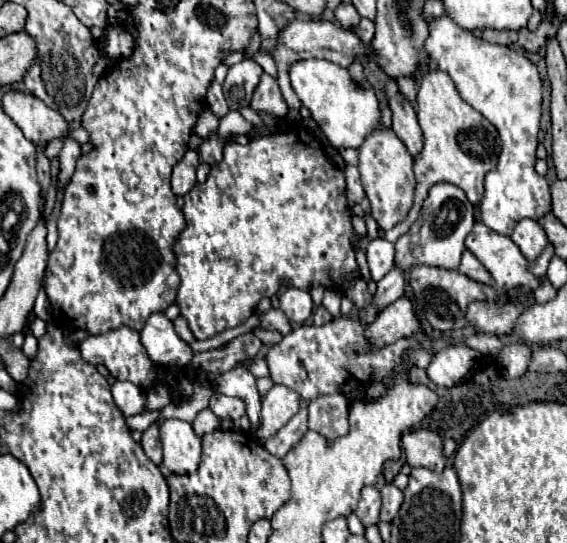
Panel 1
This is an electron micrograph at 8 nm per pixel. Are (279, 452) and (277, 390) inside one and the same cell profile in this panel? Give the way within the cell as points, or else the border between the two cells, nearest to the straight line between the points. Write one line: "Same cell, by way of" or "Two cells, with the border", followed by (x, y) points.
Two cells, with the border (263, 443), (266, 443), (268, 438), (276, 434), (280, 428), (283, 428), (300, 411), (303, 399)

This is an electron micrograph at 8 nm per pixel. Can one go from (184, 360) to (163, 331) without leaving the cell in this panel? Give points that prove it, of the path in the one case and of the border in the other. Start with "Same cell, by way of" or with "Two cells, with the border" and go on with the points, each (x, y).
Same cell, by way of (176, 346)

